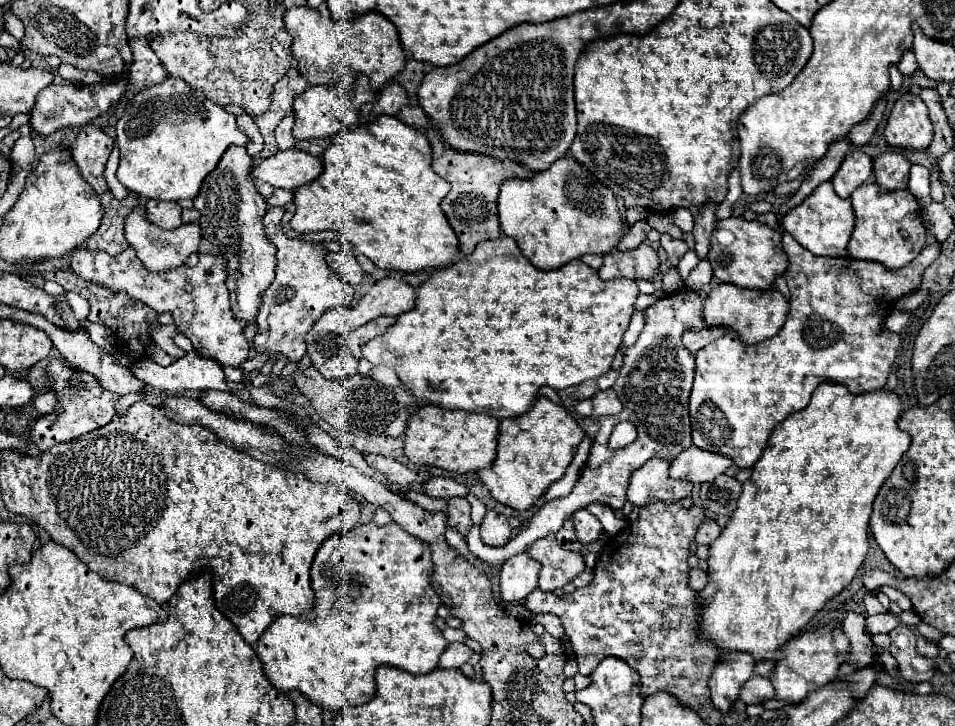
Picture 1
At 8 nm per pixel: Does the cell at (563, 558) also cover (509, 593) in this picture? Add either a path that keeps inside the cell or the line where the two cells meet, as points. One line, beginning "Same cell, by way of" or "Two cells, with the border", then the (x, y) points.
Two cells, with the border (526, 552), (529, 553), (529, 555), (531, 555), (533, 559), (536, 559), (541, 564), (541, 570), (538, 576), (538, 588)

